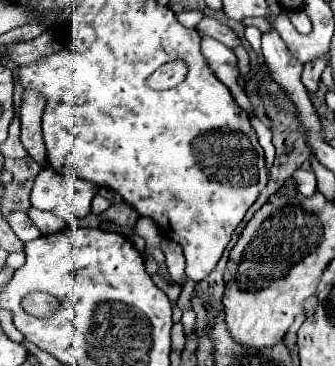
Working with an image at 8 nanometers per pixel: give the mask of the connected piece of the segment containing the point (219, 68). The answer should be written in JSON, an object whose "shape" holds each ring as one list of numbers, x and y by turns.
{"shape":[[203,36,201,38,201,48,203,48,203,54,209,62,209,66,213,68,215,76,231,90,235,102,251,116,253,114,253,108,251,108,251,102,245,94,245,88,239,86,237,78,239,78,239,68,237,68,237,56,231,48,219,44,217,40,213,38,207,38]]}

